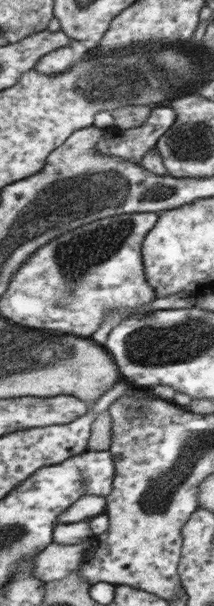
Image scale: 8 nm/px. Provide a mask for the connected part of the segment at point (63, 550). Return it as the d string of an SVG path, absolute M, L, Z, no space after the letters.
M88 540L78 544L52 542L33 558L35 577L45 583L60 580L78 568L91 552Z

